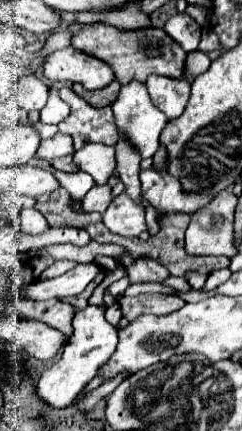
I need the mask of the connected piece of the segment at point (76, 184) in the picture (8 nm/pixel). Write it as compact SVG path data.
M55 170L53 172L55 180L67 188L67 192L73 196L73 198L83 198L93 186L95 186L95 180L91 178L91 174L87 172L71 172L71 174L65 174L65 172L59 172Z

